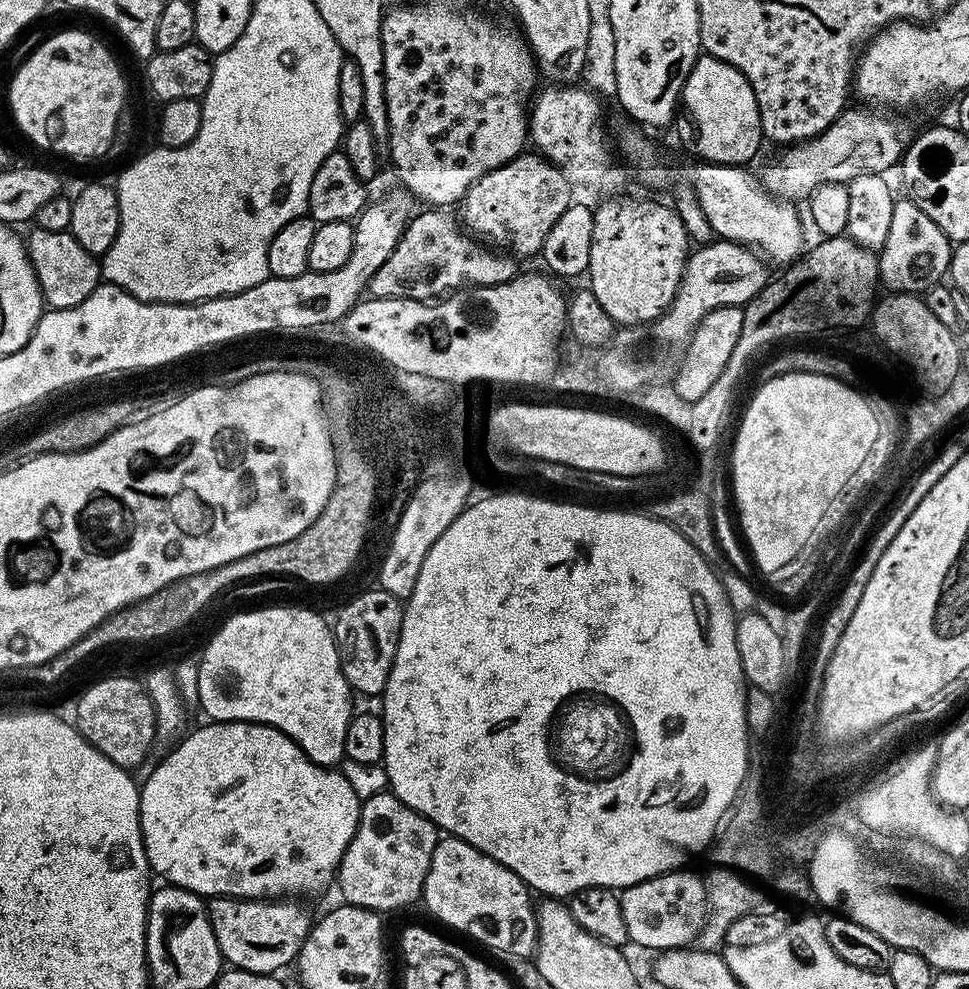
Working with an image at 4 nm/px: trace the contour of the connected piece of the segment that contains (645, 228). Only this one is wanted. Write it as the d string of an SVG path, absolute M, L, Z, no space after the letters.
M620 194L615 198L608 198L605 204L595 205L594 208L594 242L590 246L590 266L588 267L586 276L590 281L590 287L594 298L598 298L598 302L602 302L602 306L606 310L606 314L617 325L620 326L644 326L654 321L664 313L670 306L670 302L674 298L674 294L680 285L680 279L684 273L684 268L688 265L688 257L690 255L690 247L688 248L688 228L684 225L684 220L672 208L667 208L664 204L655 204L652 200L631 200L628 194Z

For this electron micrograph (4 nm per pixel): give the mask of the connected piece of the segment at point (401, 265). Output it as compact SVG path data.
M444 210L424 211L428 212L417 211L409 219L398 246L394 246L390 258L386 258L382 266L378 266L369 281L367 291L373 297L428 302L431 296L459 289L463 280L468 286L491 286L504 284L517 275L517 261L511 255L499 256L498 253L483 248L488 246L477 242L467 231L462 230L461 221L455 215L447 216L444 213L447 211Z

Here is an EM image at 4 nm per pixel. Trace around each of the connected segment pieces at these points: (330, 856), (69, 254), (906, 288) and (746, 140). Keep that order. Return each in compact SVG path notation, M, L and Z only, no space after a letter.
M229 720L227 722L208 722L205 728L196 728L148 777L140 790L140 833L144 839L144 849L148 859L148 867L153 873L161 876L161 881L169 885L185 888L205 898L227 896L229 898L296 898L292 896L316 896L328 887L333 887L338 876L340 859L350 846L360 821L360 806L362 801L358 794L346 782L343 771L324 768L316 764L297 746L286 734L269 724L247 724L244 720Z
M38 227L31 229L32 233L26 236L28 257L32 263L34 274L38 278L40 293L44 295L45 305L49 309L69 308L78 306L96 289L102 280L102 268L97 257L91 256L72 237L71 231L55 232L42 230Z
M897 199L894 218L890 218L890 234L886 234L886 242L878 252L883 287L888 287L893 293L927 292L949 275L953 247L953 241L942 234L942 230L938 230L938 222L933 222L926 214L922 214L913 200Z
M701 55L685 80L675 113L674 127L681 142L701 161L748 166L762 151L762 145L756 140L759 124L758 102L754 90L750 90L750 82L734 66Z

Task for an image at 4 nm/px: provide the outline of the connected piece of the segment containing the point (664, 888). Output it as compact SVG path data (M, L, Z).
M688 870L663 872L660 876L638 882L619 893L622 918L626 918L628 939L633 945L636 943L640 948L656 948L655 950L683 948L691 945L692 940L702 930L705 920L708 919L708 888L698 873L684 871Z

